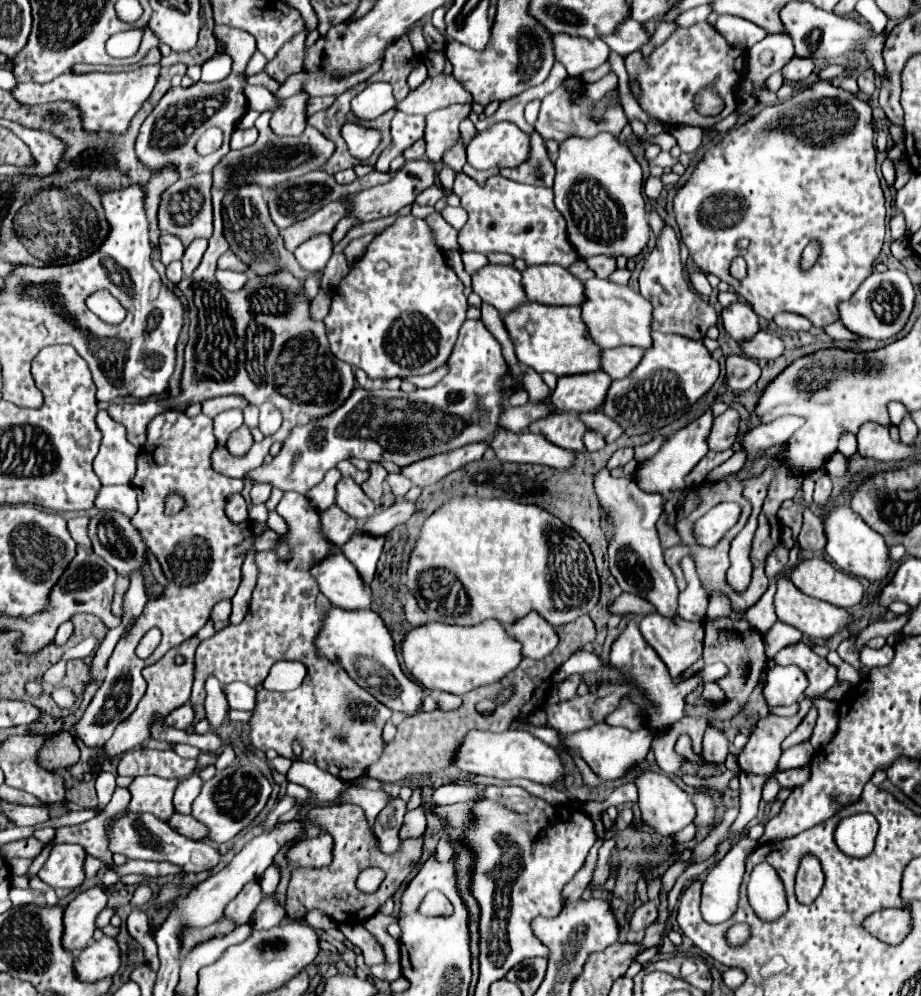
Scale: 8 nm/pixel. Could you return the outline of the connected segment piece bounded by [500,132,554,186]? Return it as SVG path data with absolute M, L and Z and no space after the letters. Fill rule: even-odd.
M532 132L532 154L530 154L530 158L516 168L502 168L500 174L514 180L514 182L522 182L522 184L552 186L554 164L548 158L548 150L544 146L544 140Z

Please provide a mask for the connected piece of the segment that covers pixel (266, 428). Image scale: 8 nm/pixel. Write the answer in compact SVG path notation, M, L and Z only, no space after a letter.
M268 402L264 406L260 406L260 424L258 424L258 428L264 436L272 436L280 428L280 424L282 424L282 414L276 406L272 406Z

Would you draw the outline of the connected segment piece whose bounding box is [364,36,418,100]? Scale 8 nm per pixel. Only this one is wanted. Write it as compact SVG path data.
M402 36L398 42L394 42L388 50L386 50L386 56L384 56L384 66L378 74L370 76L364 84L370 84L370 82L388 82L394 86L394 94L396 94L396 100L402 100L410 88L406 84L406 78L408 74L412 72L412 68L418 64L418 58L414 56L412 52L412 46L408 42L406 36Z

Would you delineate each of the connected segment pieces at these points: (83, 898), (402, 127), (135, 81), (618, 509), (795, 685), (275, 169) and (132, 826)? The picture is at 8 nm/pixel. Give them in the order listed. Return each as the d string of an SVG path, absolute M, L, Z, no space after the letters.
M92 886L80 892L64 910L64 936L62 948L76 954L88 946L96 930L94 920L108 904L108 896L102 886Z
M396 112L392 120L392 142L390 146L380 154L376 162L376 170L388 172L390 162L398 158L408 146L412 146L416 140L424 136L424 116L408 116L404 112Z
M158 62L152 66L140 66L130 72L110 72L110 74L94 72L94 74L82 74L82 76L66 72L62 76L54 78L52 82L42 84L40 88L34 82L16 84L16 88L12 92L16 92L16 96L20 100L28 100L28 98L34 98L34 100L58 100L58 98L60 100L76 100L82 110L86 130L108 130L114 134L122 134L128 128L128 122L132 120L132 116L142 108L142 104L148 100L150 92L154 90L160 68L162 66Z
M600 468L594 474L594 488L612 520L612 540L608 546L610 572L618 580L620 588L630 594L648 598L658 614L676 620L678 618L678 588L672 570L662 558L662 546L656 530L656 522L662 514L664 498L660 494L642 492L632 478L614 478L608 468Z
M794 664L776 666L768 670L764 698L770 706L790 706L804 696L806 688L808 688L808 676L804 674L802 668Z
M262 112L256 120L256 128L260 128L258 140L250 148L230 150L214 168L212 168L212 188L222 188L224 192L256 184L256 186L278 186L280 182L290 180L290 176L308 174L318 170L334 152L334 144L324 138L320 132L302 132L300 136L276 136L268 126L268 112Z
M128 814L118 816L116 822L108 830L110 852L120 852L130 860L156 860L156 862L172 862L184 868L184 872L208 872L220 862L220 852L204 840L190 840L176 830L172 830L166 822L160 822L154 814Z

